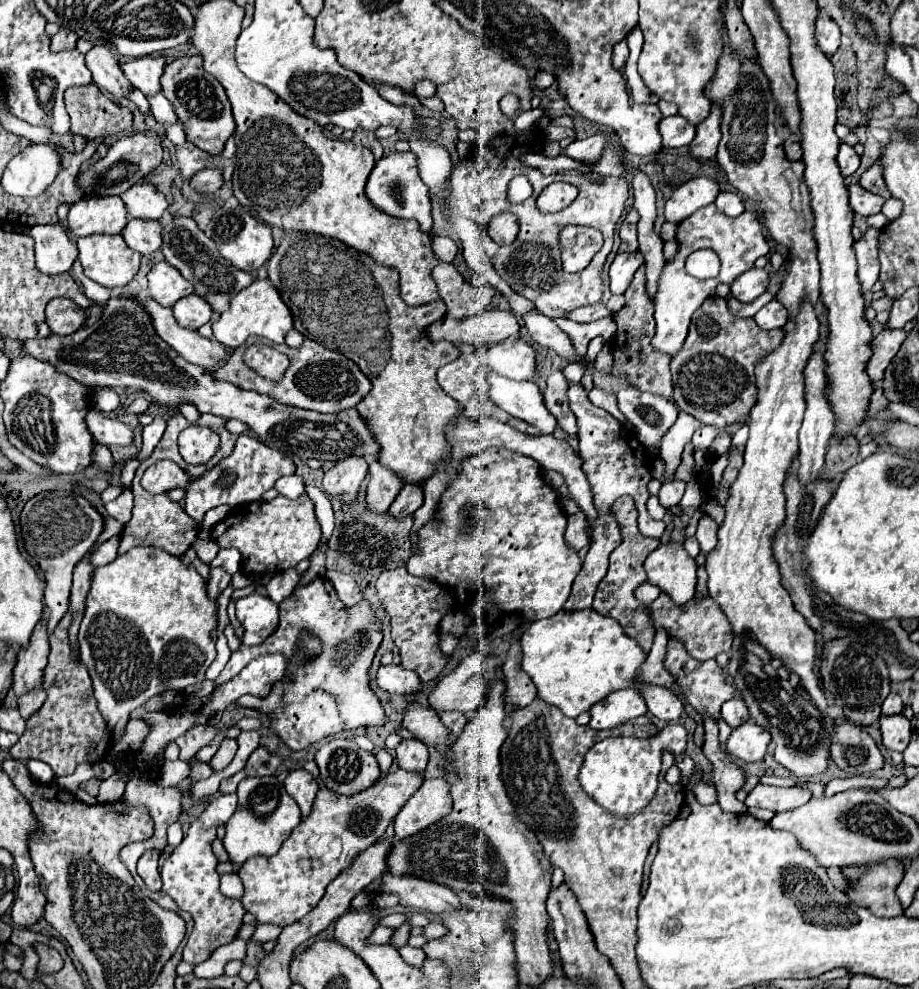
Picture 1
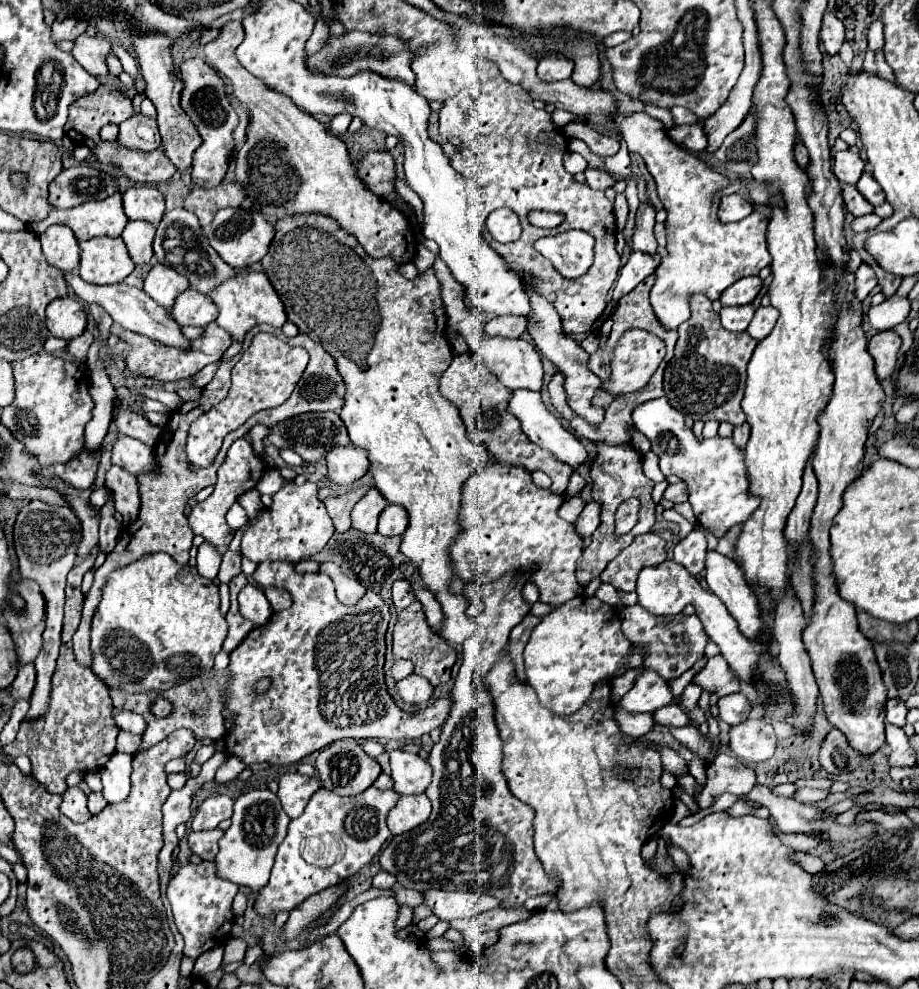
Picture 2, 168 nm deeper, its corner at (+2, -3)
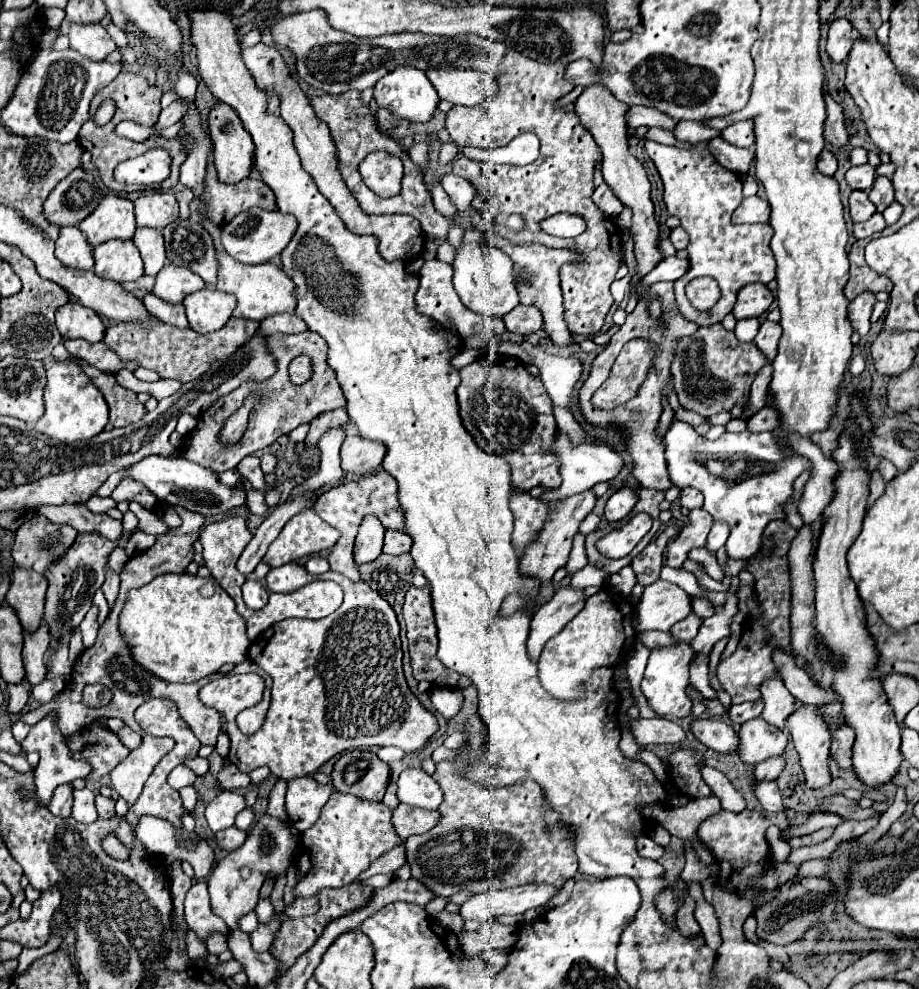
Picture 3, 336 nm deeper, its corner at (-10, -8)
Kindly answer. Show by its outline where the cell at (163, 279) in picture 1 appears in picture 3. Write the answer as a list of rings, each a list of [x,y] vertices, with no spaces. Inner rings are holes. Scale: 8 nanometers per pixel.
[[[170,263],[156,275],[152,293],[170,305],[178,305],[184,301],[186,295],[196,293],[202,287],[206,287],[206,283],[196,273]]]

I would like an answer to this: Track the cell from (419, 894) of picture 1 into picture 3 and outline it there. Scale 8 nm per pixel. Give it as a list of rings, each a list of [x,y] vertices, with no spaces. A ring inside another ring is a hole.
[[[522,885],[502,891],[488,891],[482,895],[472,895],[460,905],[460,917],[464,921],[476,919],[486,923],[500,915],[522,915],[532,907],[542,907],[558,889],[552,885]]]

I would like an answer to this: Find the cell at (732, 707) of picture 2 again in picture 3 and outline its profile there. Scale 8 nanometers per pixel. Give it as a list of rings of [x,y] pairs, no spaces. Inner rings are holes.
[[[758,699],[758,701],[750,701],[750,703],[740,703],[740,705],[732,705],[732,709],[728,711],[728,717],[732,723],[746,723],[750,719],[756,719],[760,717],[764,709],[764,701]]]

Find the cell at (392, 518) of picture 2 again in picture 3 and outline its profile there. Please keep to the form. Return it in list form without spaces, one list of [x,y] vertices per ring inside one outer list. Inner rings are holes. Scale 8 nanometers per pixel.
[[[386,531],[384,537],[384,553],[388,555],[400,555],[408,553],[412,547],[412,537],[404,531]]]

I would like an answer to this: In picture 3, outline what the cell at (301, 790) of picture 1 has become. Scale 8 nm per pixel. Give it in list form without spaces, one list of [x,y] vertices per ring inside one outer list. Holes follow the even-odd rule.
[[[296,777],[288,781],[286,813],[292,827],[296,827],[300,833],[312,827],[318,821],[320,811],[330,795],[332,787],[320,785],[312,777]]]

